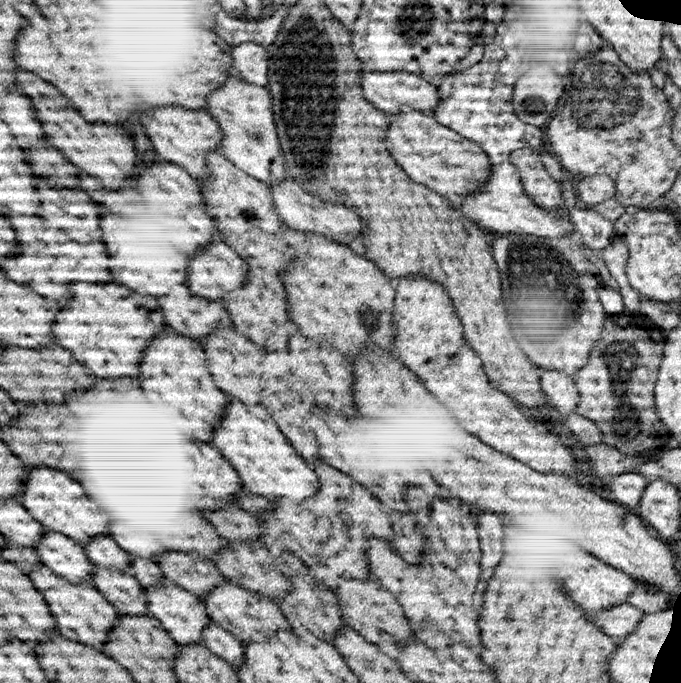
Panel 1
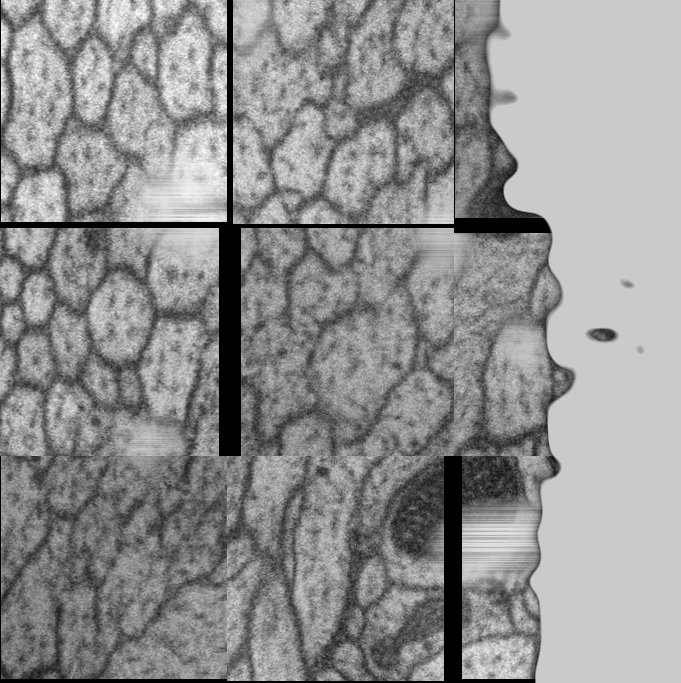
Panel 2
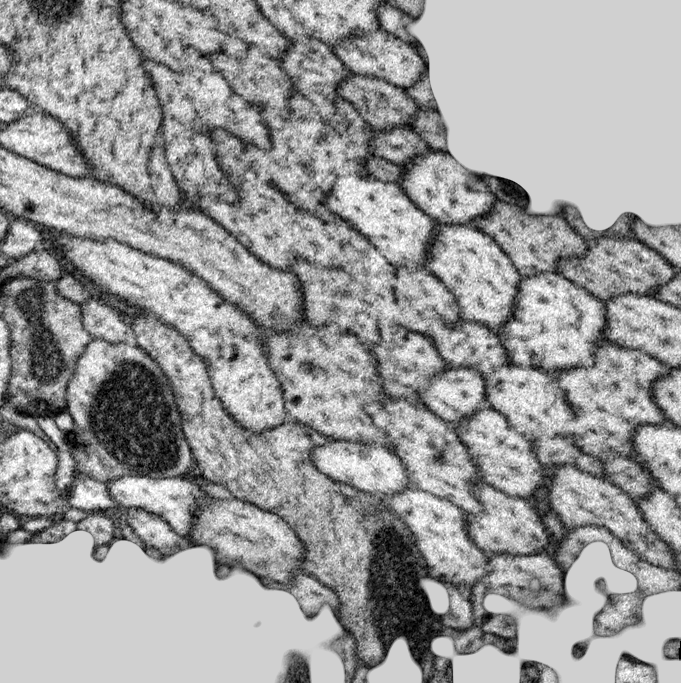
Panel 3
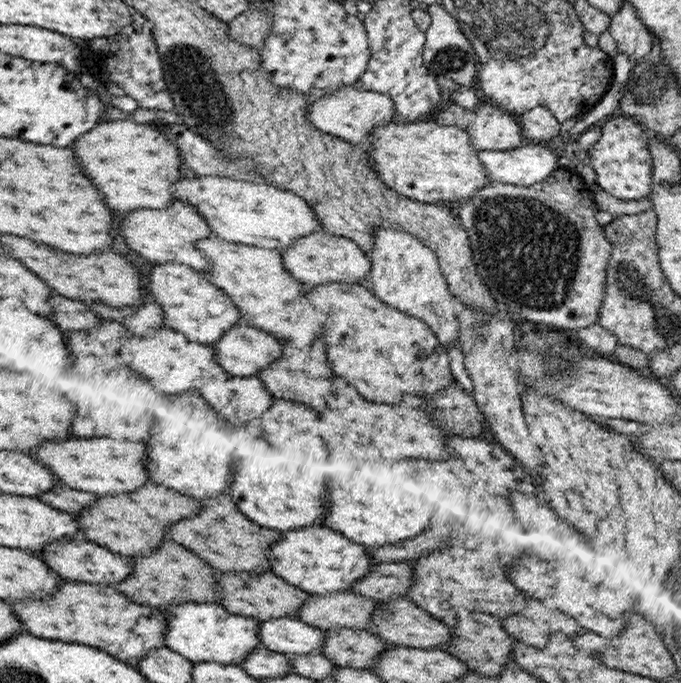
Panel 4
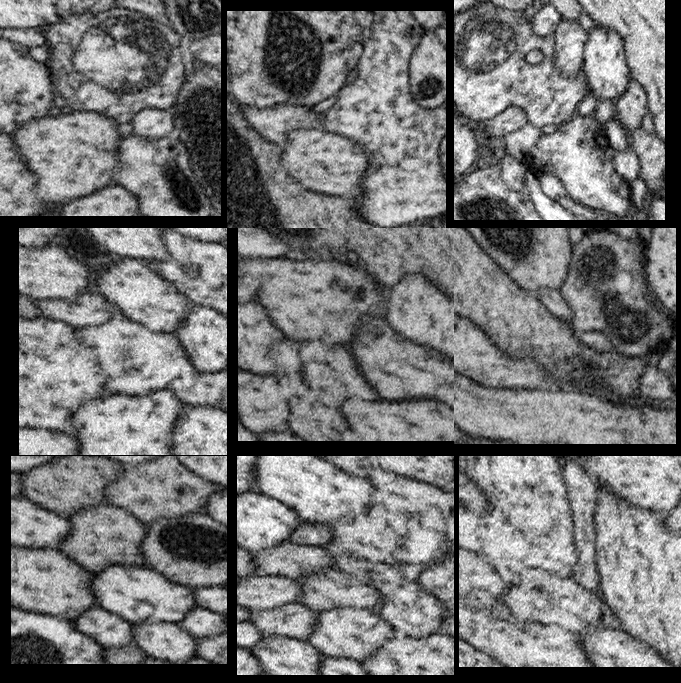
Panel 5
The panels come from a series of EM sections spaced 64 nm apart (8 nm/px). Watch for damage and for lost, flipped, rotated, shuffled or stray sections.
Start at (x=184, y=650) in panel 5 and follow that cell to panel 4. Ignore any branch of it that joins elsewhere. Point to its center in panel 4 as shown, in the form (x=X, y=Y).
(x=227, y=682)

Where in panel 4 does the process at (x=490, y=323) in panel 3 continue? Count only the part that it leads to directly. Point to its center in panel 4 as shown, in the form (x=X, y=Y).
(x=273, y=486)

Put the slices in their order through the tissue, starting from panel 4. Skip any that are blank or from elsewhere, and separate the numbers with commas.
4, 2, 3, 1, 5

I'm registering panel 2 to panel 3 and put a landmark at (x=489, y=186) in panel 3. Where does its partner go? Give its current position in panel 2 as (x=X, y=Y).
(x=105, y=267)

